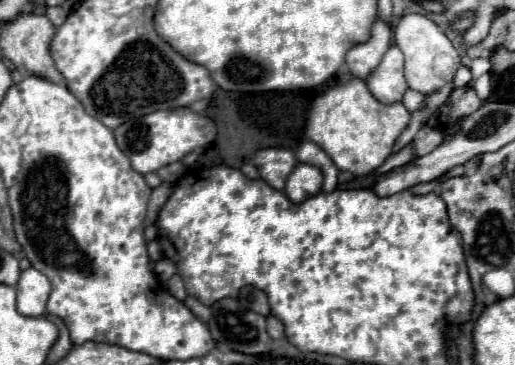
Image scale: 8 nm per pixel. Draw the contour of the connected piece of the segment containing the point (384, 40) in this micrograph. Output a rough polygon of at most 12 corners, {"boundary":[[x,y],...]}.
{"boundary":[[376,20],[368,42],[346,54],[348,70],[366,80],[390,48],[390,26]]}

